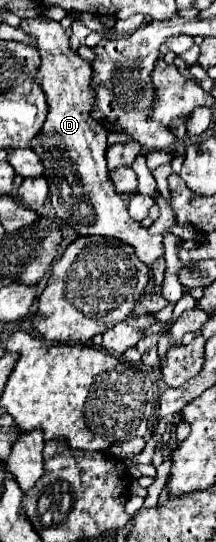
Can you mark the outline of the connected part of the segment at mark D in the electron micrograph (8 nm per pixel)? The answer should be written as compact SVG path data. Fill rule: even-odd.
M47 18L23 20L21 28L37 38L37 48L41 54L41 72L37 82L41 84L49 114L41 128L41 134L33 138L31 148L45 162L45 178L49 182L49 196L57 218L67 222L67 226L79 236L109 236L125 244L135 246L137 258L145 264L163 256L163 236L149 234L139 222L133 222L127 214L127 206L121 196L113 190L109 182L107 168L107 130L91 118L93 108L93 68L89 60L79 58L69 48L69 36L59 22Z

